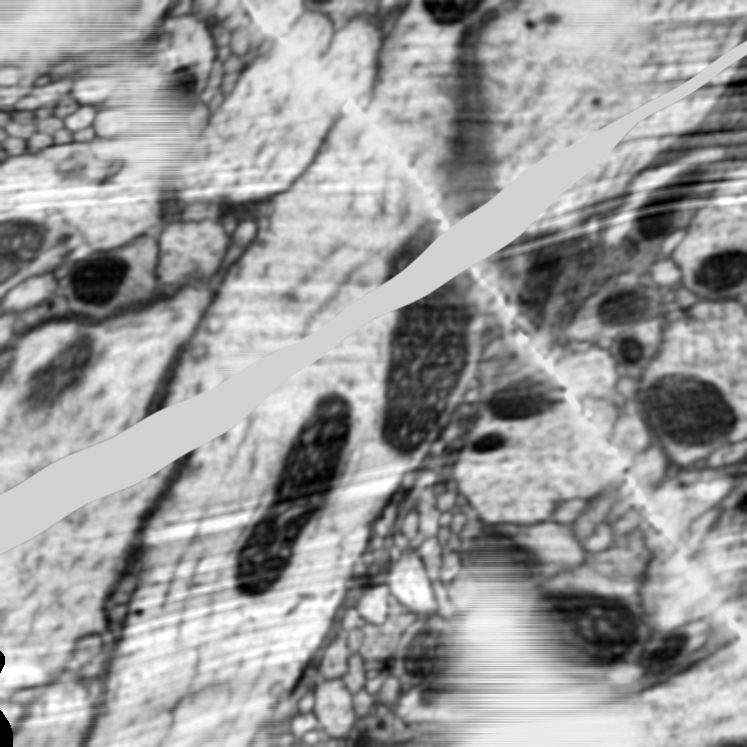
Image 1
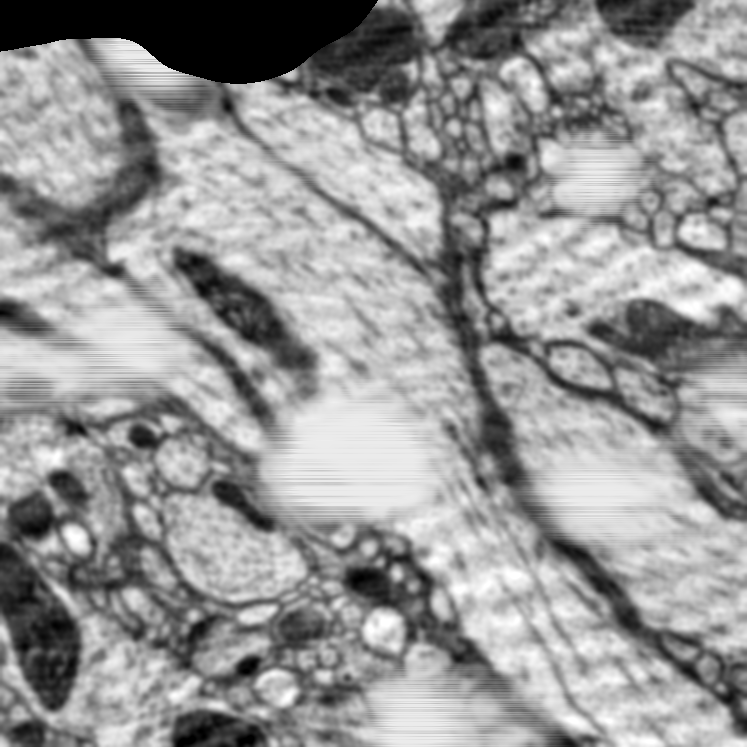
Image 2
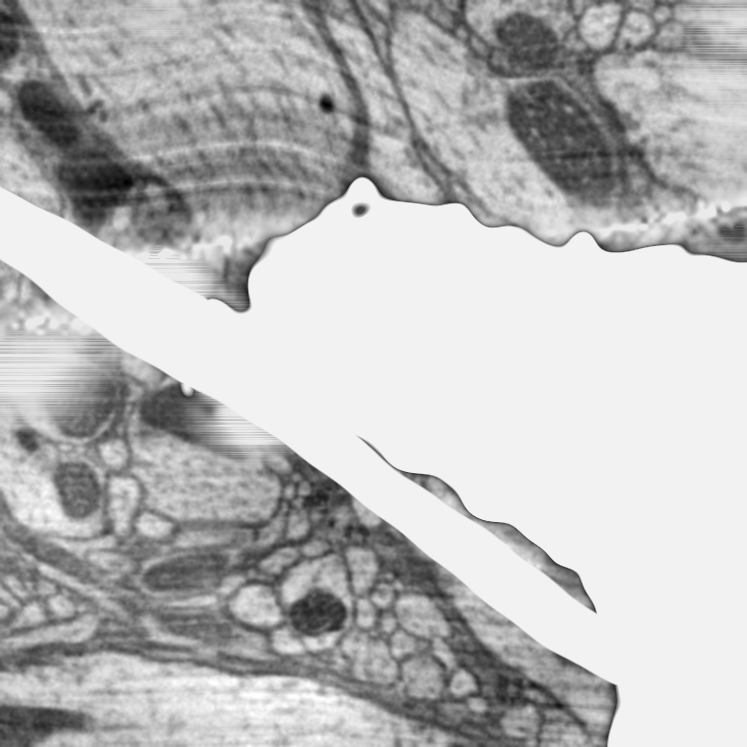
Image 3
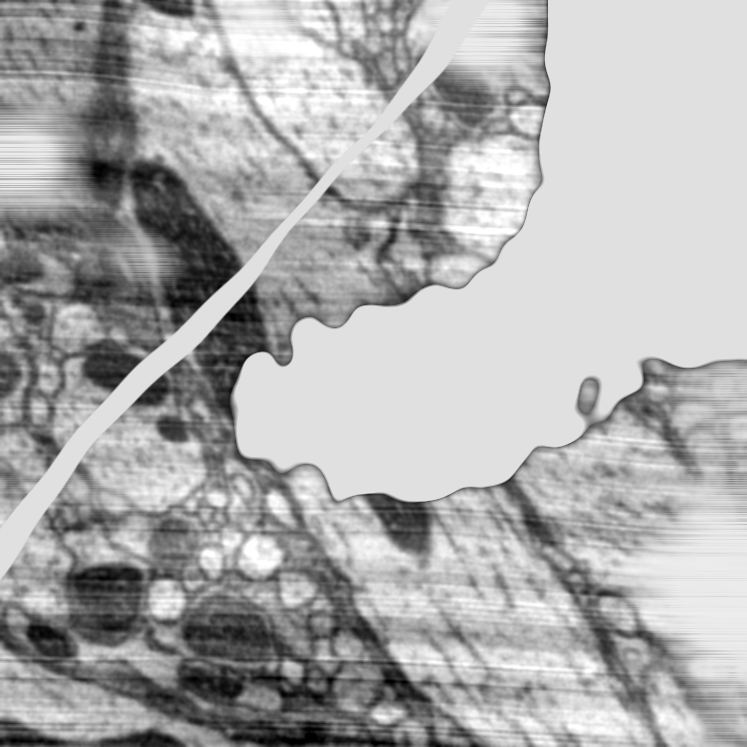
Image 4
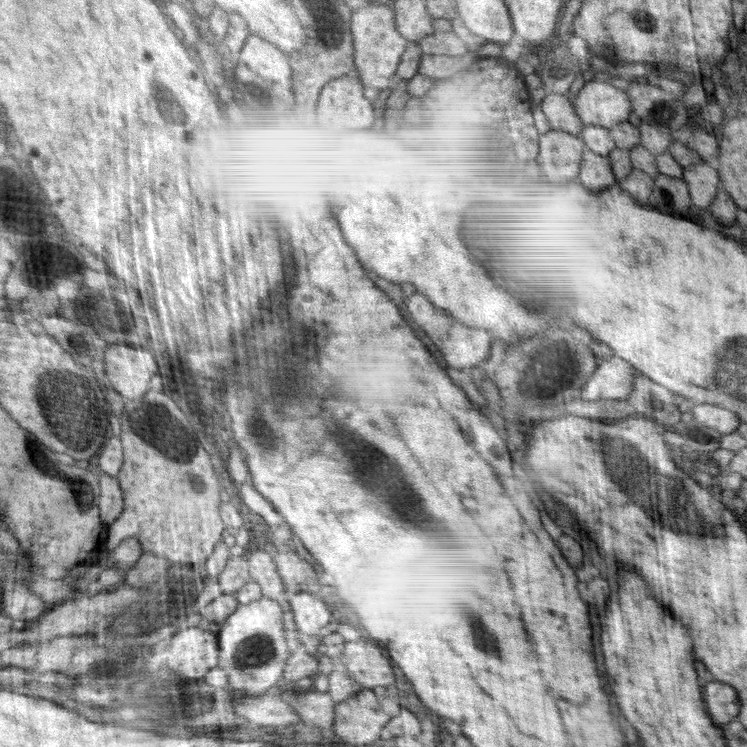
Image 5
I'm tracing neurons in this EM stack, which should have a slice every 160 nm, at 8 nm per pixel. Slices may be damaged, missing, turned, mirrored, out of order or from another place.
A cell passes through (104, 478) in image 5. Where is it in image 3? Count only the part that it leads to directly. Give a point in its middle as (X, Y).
(124, 491)

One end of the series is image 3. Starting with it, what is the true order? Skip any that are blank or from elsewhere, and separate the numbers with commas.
3, 5, 1, 4, 2

